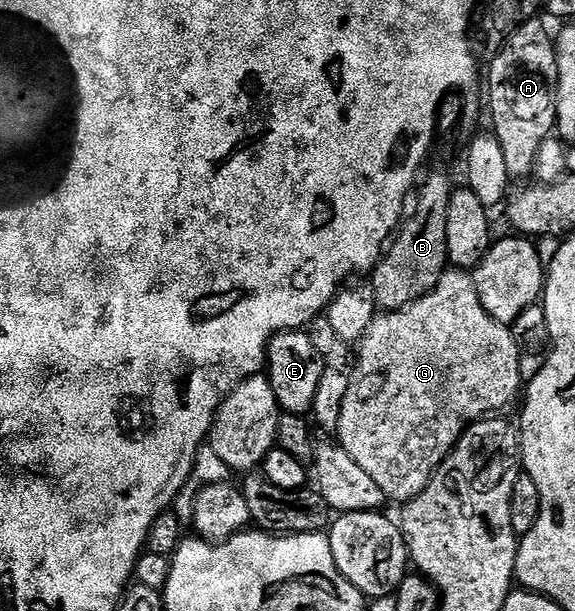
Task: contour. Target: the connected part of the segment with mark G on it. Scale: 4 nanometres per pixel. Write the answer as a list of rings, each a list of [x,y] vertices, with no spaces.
[[[446,270],[445,276],[439,281],[439,285],[435,285],[435,289],[419,301],[402,307],[400,311],[378,314],[367,329],[365,338],[361,340],[359,350],[361,352],[357,355],[357,372],[355,370],[352,372],[347,397],[343,397],[343,417],[340,418],[335,435],[339,440],[340,447],[352,457],[355,465],[360,465],[375,480],[375,485],[379,485],[379,489],[383,489],[383,493],[390,500],[408,501],[414,499],[429,484],[430,479],[436,475],[441,462],[453,452],[453,447],[461,439],[461,434],[472,423],[492,416],[494,413],[504,412],[501,411],[504,407],[511,406],[516,399],[518,402],[523,391],[519,345],[515,341],[512,330],[506,324],[492,319],[487,313],[487,309],[483,309],[483,305],[479,301],[479,293],[475,289],[475,281],[468,271]]]

